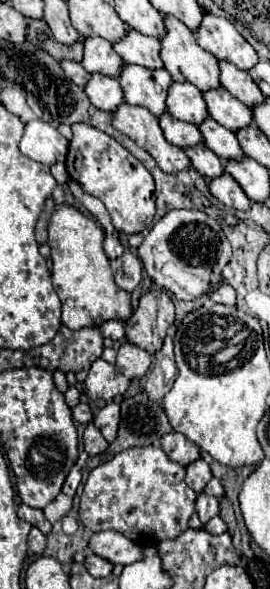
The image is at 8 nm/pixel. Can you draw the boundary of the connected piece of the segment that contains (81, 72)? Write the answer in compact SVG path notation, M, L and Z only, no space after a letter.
M62 61L60 65L62 65L66 77L72 79L78 87L84 87L84 85L88 83L88 77L92 77L80 63L74 63L74 61Z

